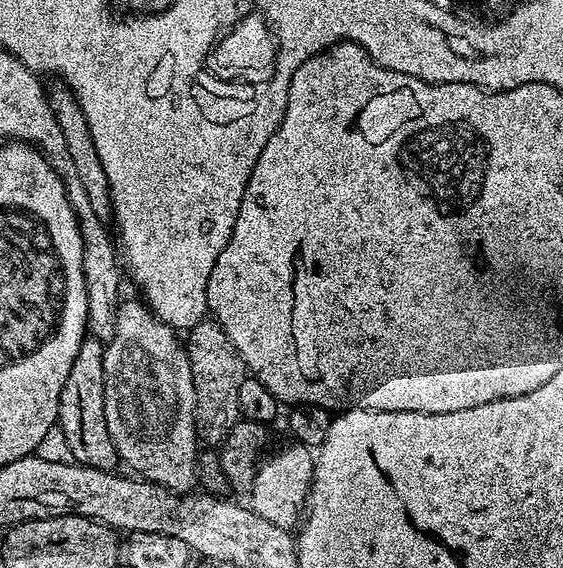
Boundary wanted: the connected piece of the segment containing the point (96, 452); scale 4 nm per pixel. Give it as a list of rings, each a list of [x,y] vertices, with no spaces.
[[[85,337],[81,341],[81,349],[77,357],[73,357],[73,366],[69,368],[69,377],[65,377],[65,389],[61,389],[57,426],[65,433],[65,442],[74,462],[85,467],[111,469],[116,466],[117,456],[113,437],[109,437],[109,425],[105,423],[104,346],[102,339]]]

